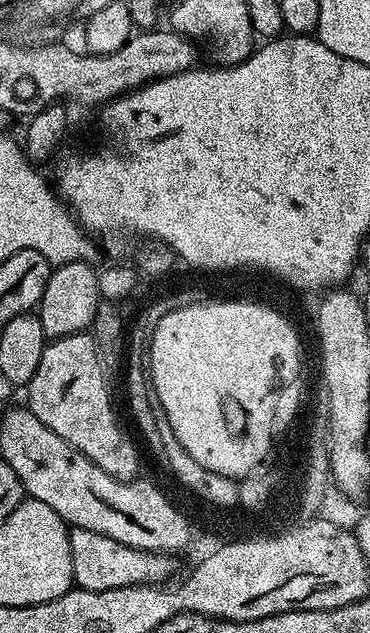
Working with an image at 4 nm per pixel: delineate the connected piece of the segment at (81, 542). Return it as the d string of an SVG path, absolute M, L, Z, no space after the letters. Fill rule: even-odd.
M71 531L71 556L75 570L74 586L84 587L90 591L101 589L117 589L118 587L132 587L138 583L162 583L170 580L172 556L158 551L138 551L129 545L121 545L121 541L113 541L113 537L105 537L101 533L92 531Z

